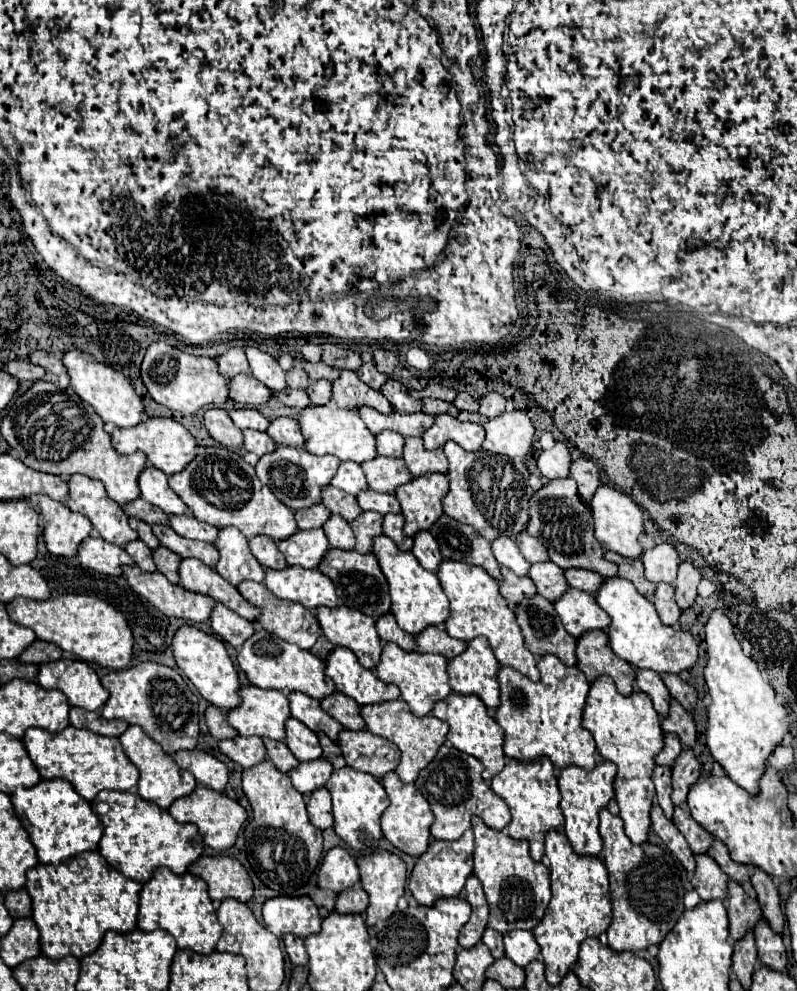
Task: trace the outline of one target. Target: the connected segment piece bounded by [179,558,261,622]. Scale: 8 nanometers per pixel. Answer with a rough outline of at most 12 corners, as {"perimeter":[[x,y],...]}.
{"perimeter":[[181,560],[185,590],[207,594],[249,622],[261,610],[249,604],[215,568]]}

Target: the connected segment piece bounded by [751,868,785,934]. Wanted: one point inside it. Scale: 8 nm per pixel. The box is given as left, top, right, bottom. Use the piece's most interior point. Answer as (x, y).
(767, 894)

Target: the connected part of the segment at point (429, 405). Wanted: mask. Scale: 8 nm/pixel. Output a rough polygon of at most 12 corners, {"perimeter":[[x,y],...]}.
{"perimeter":[[427,398],[423,400],[423,412],[435,414],[451,414],[457,416],[453,404],[445,400]]}

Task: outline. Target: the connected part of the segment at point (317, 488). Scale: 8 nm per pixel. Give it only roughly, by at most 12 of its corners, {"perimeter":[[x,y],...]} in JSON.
{"perimeter":[[279,446],[257,464],[291,510],[321,502],[341,460]]}

